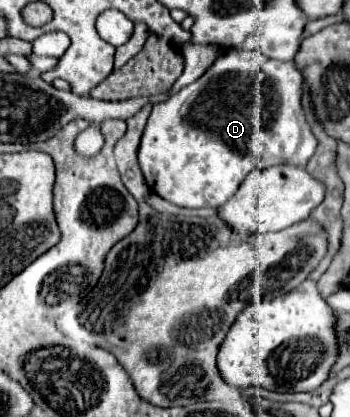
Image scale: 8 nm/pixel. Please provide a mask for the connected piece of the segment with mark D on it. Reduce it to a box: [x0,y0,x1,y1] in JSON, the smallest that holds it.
[139,50,317,208]

